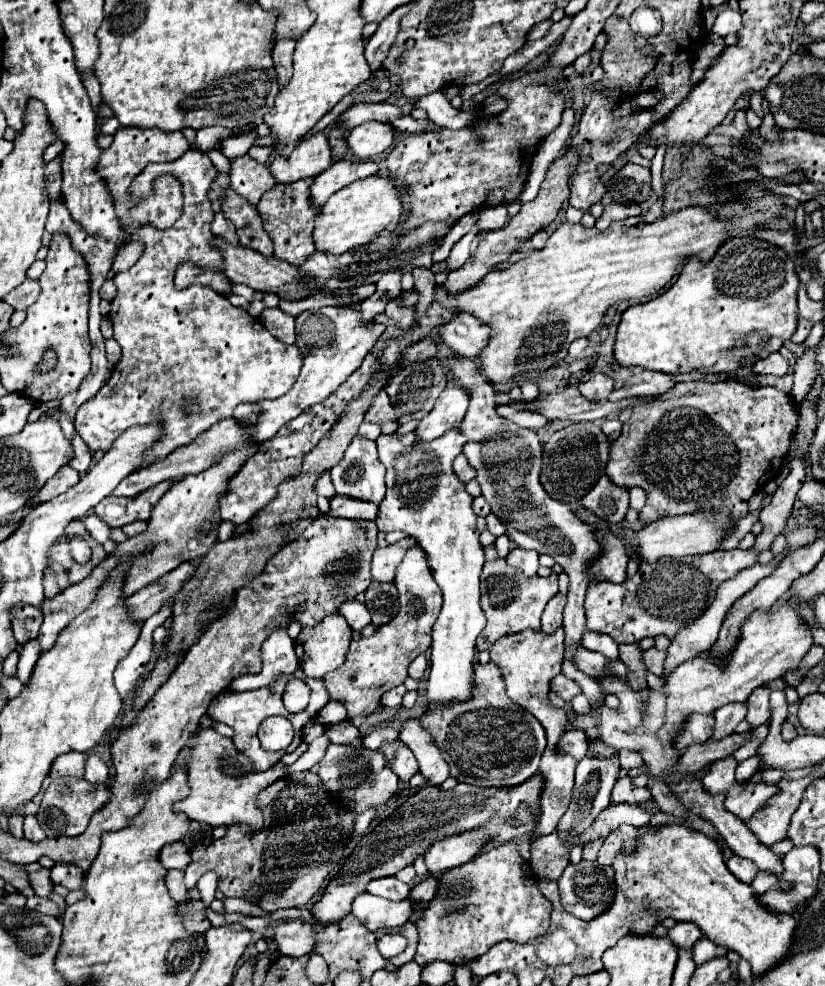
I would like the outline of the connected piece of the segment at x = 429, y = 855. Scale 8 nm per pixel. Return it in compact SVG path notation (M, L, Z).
M470 831L464 835L452 835L448 839L436 841L424 853L424 863L428 867L428 873L438 875L446 869L468 863L476 853L480 853L486 841L488 841L488 835L476 833L476 831Z

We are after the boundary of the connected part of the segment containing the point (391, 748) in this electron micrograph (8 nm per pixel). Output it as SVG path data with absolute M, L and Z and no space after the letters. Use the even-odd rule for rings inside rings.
M394 739L394 741L388 741L388 743L382 743L382 745L380 745L380 753L386 755L388 765L390 765L392 771L400 777L400 781L408 783L410 777L418 773L416 757L412 755L410 747L408 747L406 743L402 743L400 739Z

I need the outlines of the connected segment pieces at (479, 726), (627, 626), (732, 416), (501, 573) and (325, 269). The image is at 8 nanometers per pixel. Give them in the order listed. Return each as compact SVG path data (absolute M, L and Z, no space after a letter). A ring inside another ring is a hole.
M490 661L486 665L476 665L474 693L468 703L452 703L434 707L434 743L440 749L444 761L450 765L450 775L460 783L480 785L480 787L510 787L530 779L540 765L540 757L546 749L546 731L540 727L538 719L512 703L506 697L504 681L500 669Z
M794 459L790 465L790 475L776 489L772 501L760 511L760 515L766 515L766 519L760 519L762 533L756 537L750 549L714 551L684 559L660 559L656 563L640 563L638 573L620 585L608 581L592 581L588 585L584 601L586 627L590 631L610 635L616 643L634 643L644 637L656 635L666 635L668 639L674 639L682 627L698 619L710 607L720 583L724 583L726 579L734 579L740 573L740 569L758 563L758 555L762 551L768 551L778 535L786 535L788 517L792 513L796 493L806 481L804 459Z
M726 379L714 385L702 383L696 391L678 397L668 397L668 393L664 393L632 407L632 417L624 423L620 437L612 441L606 475L620 487L642 487L646 491L648 499L640 511L640 521L644 525L670 515L730 509L730 521L734 527L748 515L748 499L778 475L784 455L792 447L798 421L800 411L792 403L792 397L776 387L756 387Z
M494 545L484 547L484 555L486 555L486 563L484 563L484 571L482 571L480 603L482 603L482 611L486 613L488 623L476 641L478 651L488 651L494 645L494 641L504 635L520 633L524 629L540 631L540 615L542 615L546 603L558 593L558 575L556 573L552 573L550 577L538 577L538 575L524 577L520 571L514 571L512 567L506 565L504 559L500 559L496 555Z
M424 223L420 229L410 231L404 237L398 237L398 233L384 235L382 239L372 239L364 247L356 247L342 255L330 255L324 251L314 251L310 259L300 267L306 275L312 275L318 279L318 287L338 291L338 289L350 289L366 283L376 283L386 271L412 271L414 267L430 267L432 265L432 251L442 241L442 237L448 233L448 227L444 223Z

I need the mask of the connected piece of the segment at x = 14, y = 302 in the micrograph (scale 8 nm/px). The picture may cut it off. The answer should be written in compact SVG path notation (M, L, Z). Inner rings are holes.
M26 279L22 285L10 291L10 295L4 301L10 303L14 309L26 309L38 299L38 295L40 295L40 283L36 279Z

